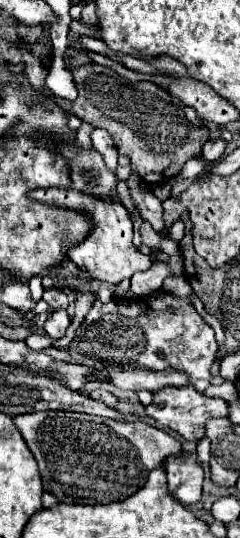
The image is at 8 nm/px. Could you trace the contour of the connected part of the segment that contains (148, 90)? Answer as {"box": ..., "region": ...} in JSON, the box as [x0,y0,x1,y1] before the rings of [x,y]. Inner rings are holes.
{"box":[54,64,208,184],"region":[[[86,64],[80,68],[72,70],[74,74],[74,82],[78,88],[78,98],[76,100],[64,100],[64,98],[54,98],[68,114],[74,114],[86,122],[90,122],[94,128],[104,128],[108,130],[108,134],[114,140],[114,146],[118,150],[118,154],[126,154],[132,160],[132,170],[148,184],[160,184],[160,182],[168,182],[172,180],[182,166],[196,154],[202,152],[204,142],[208,140],[208,128],[194,128],[186,116],[184,116],[184,104],[164,92],[162,88],[158,88],[152,82],[136,82],[136,84],[128,84],[124,80],[120,80],[118,74],[114,74],[112,70],[104,68],[104,66],[96,66],[96,64]]]}

